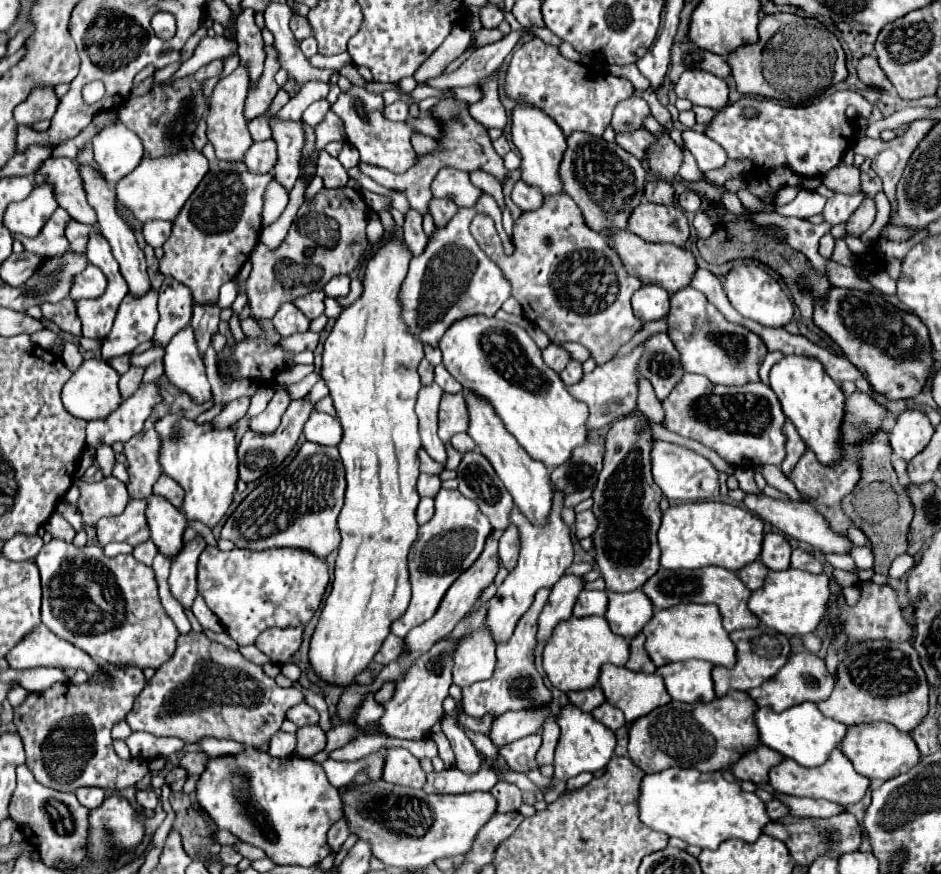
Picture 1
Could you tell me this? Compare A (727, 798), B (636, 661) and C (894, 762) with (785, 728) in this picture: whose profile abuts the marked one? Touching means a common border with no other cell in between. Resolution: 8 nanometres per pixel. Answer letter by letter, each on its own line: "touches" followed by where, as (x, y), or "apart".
A: apart
B: apart
C: touches (844, 737)

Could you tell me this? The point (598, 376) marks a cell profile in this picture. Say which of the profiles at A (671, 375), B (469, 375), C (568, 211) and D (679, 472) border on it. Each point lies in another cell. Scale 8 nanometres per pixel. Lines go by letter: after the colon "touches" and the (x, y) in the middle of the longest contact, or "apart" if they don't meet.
A: touches (639, 361)
B: touches (585, 406)
C: touches (607, 361)
D: apart

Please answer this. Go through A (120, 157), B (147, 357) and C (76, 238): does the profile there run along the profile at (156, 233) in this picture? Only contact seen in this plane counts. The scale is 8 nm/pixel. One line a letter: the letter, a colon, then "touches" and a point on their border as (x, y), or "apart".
A: apart
B: apart
C: apart

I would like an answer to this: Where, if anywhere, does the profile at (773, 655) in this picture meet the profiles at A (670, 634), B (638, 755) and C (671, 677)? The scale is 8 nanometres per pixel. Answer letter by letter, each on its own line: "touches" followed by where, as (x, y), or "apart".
A: touches (735, 655)
B: touches (730, 690)
C: touches (713, 681)

